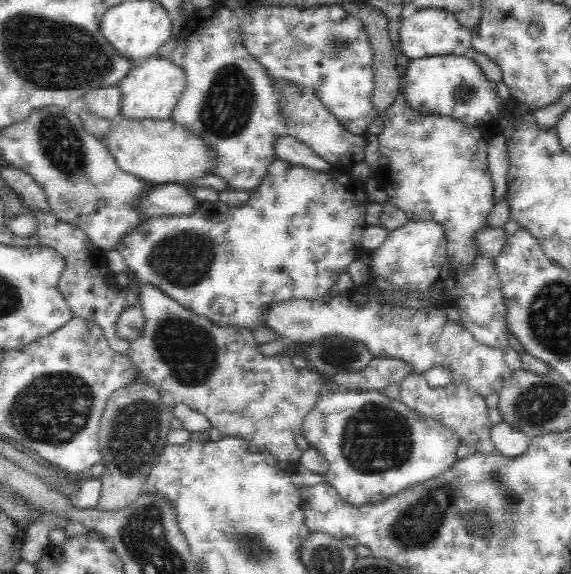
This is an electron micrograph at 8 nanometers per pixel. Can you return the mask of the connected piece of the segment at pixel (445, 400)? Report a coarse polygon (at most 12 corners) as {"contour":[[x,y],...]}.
{"contour":[[424,374],[399,385],[408,409],[492,454],[485,398],[466,384],[430,388]]}

